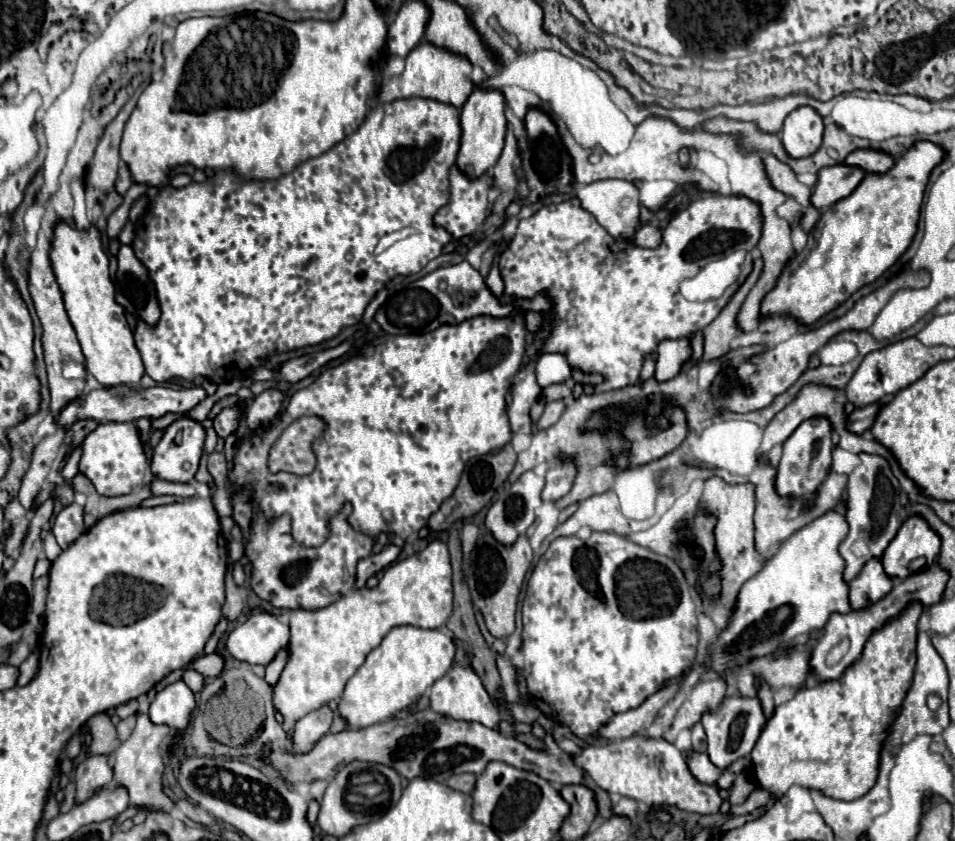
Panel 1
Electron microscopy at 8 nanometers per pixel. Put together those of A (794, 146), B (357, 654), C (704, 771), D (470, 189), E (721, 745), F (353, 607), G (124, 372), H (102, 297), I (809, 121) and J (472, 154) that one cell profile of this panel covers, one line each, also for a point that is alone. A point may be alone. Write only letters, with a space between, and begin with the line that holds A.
A I
B F
C
D
E
G H
J

